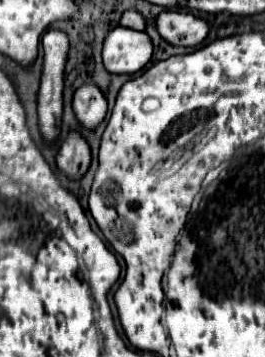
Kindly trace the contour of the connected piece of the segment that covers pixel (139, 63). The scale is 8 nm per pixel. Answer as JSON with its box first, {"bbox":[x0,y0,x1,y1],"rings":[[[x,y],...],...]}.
{"bbox":[103,26,151,74],"rings":[[[117,26],[103,44],[103,64],[111,74],[135,74],[151,60],[151,54],[151,38],[123,26]]]}

